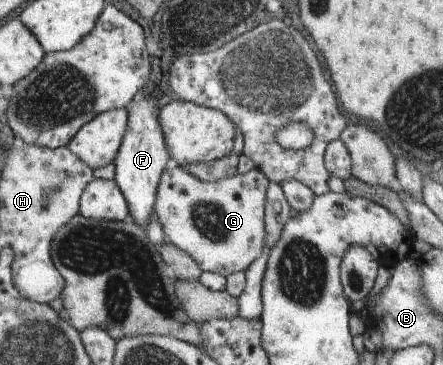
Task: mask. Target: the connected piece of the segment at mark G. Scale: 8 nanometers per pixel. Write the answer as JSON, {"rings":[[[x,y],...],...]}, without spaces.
{"rings":[[[173,164],[163,172],[158,187],[158,199],[154,207],[155,219],[172,244],[177,245],[193,257],[202,271],[215,272],[229,277],[231,273],[247,271],[261,257],[269,243],[267,239],[266,205],[271,182],[259,169],[235,177],[206,182],[189,175],[180,165]]]}

